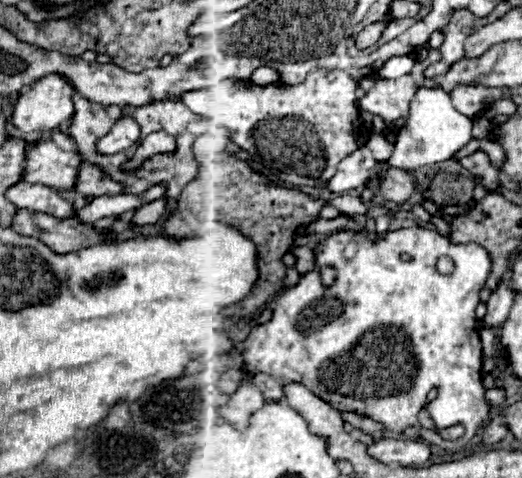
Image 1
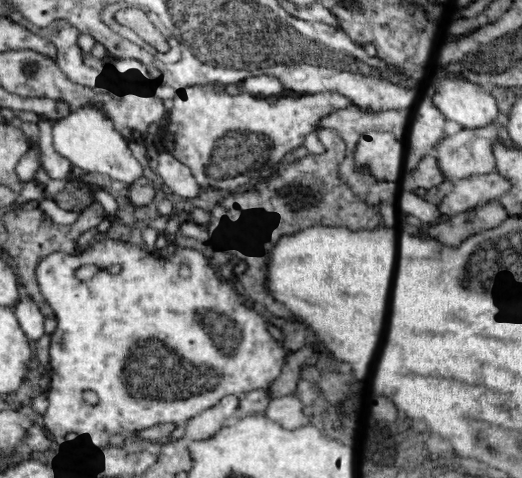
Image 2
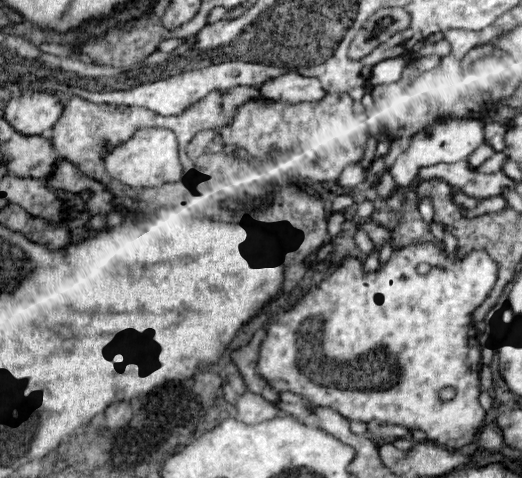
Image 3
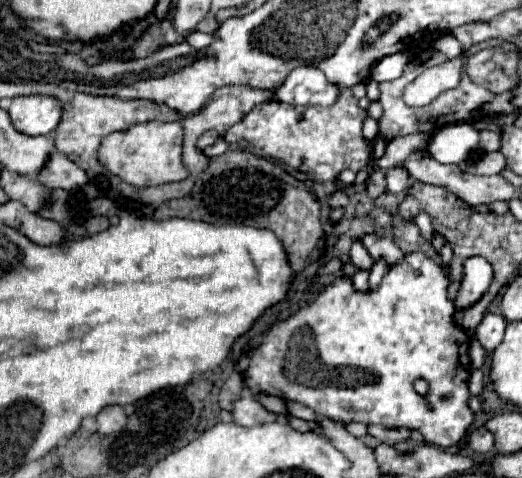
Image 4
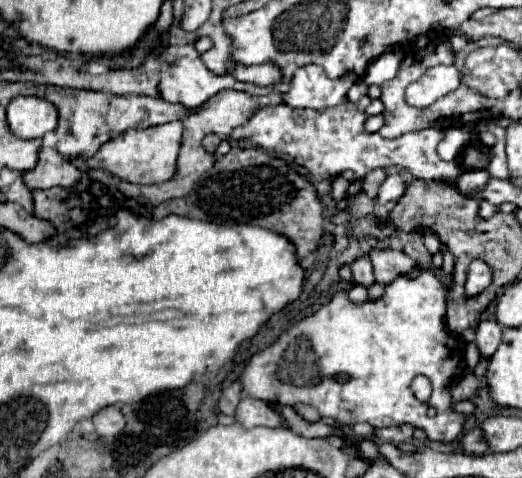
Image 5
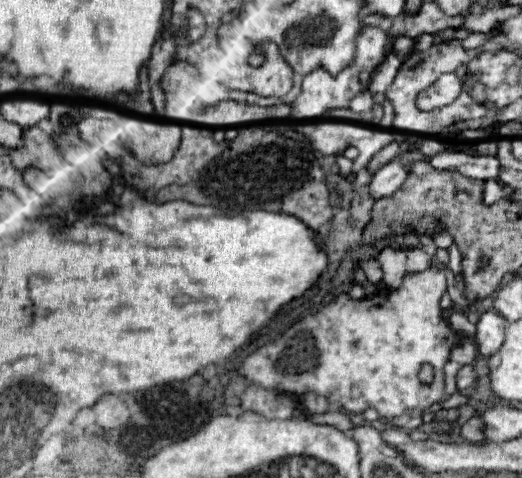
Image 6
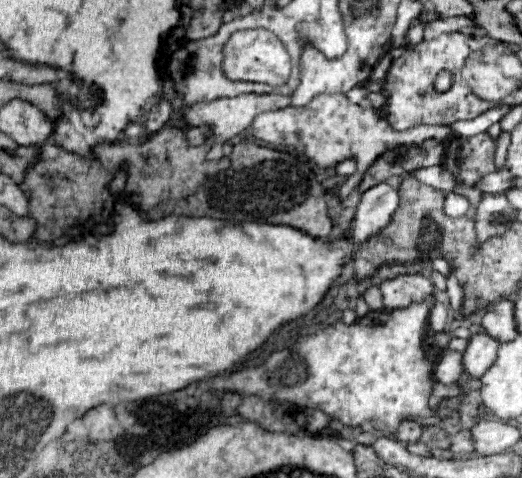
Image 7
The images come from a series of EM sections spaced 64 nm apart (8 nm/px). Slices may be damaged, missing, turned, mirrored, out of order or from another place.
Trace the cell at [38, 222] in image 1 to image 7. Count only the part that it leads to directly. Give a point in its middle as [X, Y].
[16, 230]

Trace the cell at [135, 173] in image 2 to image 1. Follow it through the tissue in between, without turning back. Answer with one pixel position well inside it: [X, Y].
[436, 132]

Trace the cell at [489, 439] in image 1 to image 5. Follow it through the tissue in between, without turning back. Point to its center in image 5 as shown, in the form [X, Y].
[474, 441]

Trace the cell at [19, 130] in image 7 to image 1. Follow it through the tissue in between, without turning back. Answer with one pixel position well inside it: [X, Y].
[43, 108]

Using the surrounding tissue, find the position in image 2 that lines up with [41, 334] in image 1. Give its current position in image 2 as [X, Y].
[467, 325]

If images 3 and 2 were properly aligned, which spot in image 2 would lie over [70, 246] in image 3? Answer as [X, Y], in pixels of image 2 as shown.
[436, 241]

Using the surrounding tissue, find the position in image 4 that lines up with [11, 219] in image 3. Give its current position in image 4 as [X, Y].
[16, 217]

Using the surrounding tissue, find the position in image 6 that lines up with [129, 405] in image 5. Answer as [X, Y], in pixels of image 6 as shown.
[134, 395]

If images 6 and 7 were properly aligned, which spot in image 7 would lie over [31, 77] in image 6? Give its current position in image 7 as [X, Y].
[37, 55]

